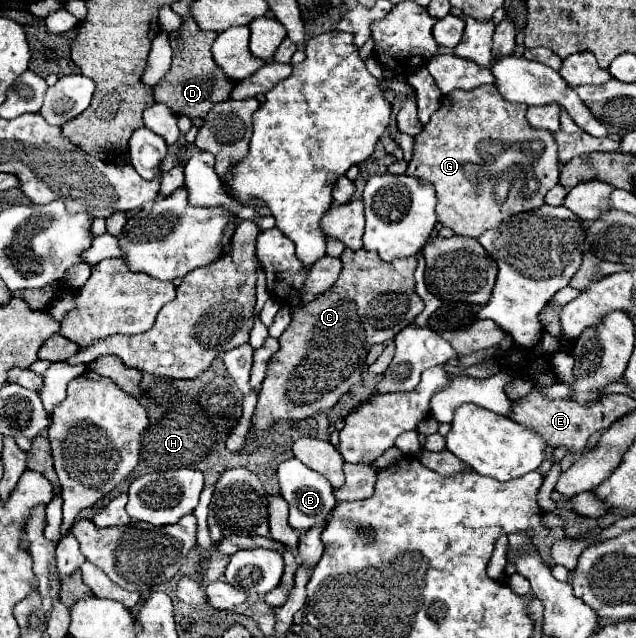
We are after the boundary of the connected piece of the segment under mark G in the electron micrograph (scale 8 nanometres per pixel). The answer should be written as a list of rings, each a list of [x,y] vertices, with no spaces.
[[[484,84],[474,90],[454,90],[442,98],[442,106],[414,138],[414,152],[406,174],[434,186],[438,198],[438,222],[454,230],[454,234],[478,238],[482,232],[500,226],[500,222],[510,216],[546,204],[546,192],[558,184],[560,164],[554,134],[532,128],[526,122],[526,110],[528,106],[506,102],[498,90],[494,90],[494,84]]]

